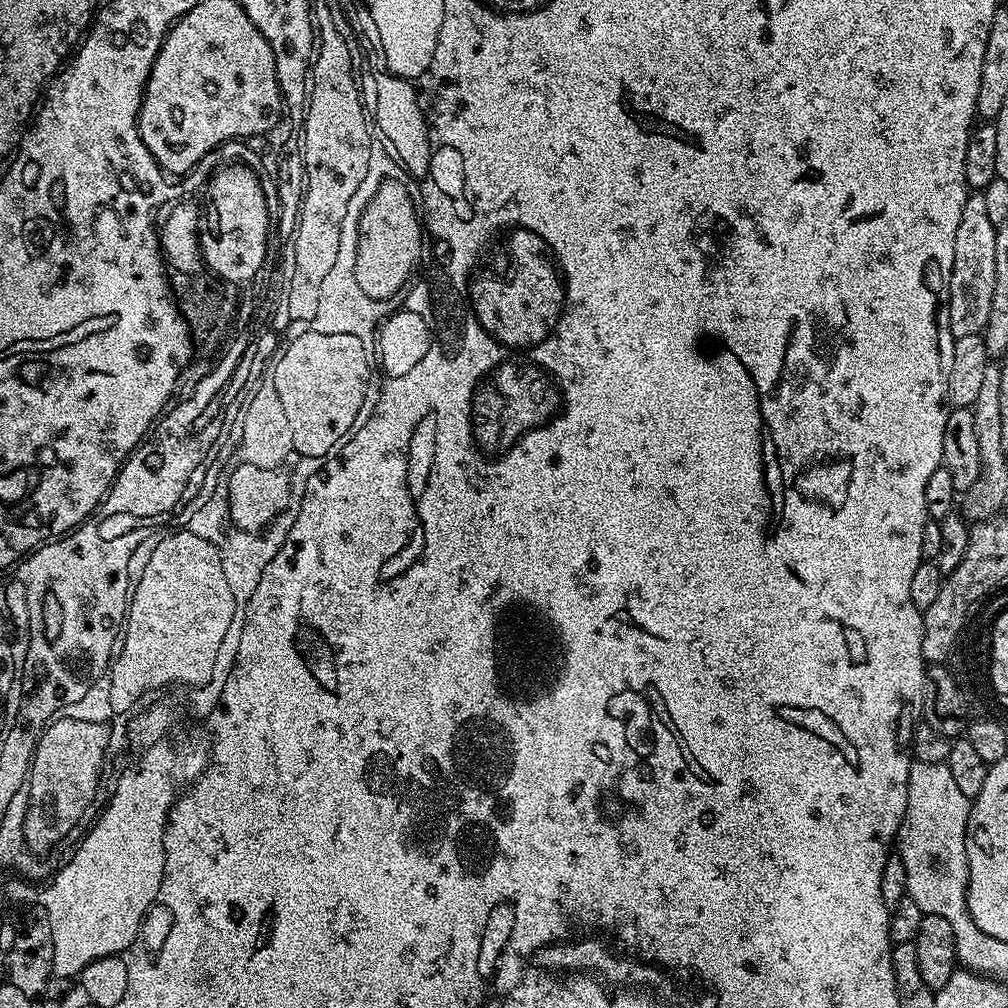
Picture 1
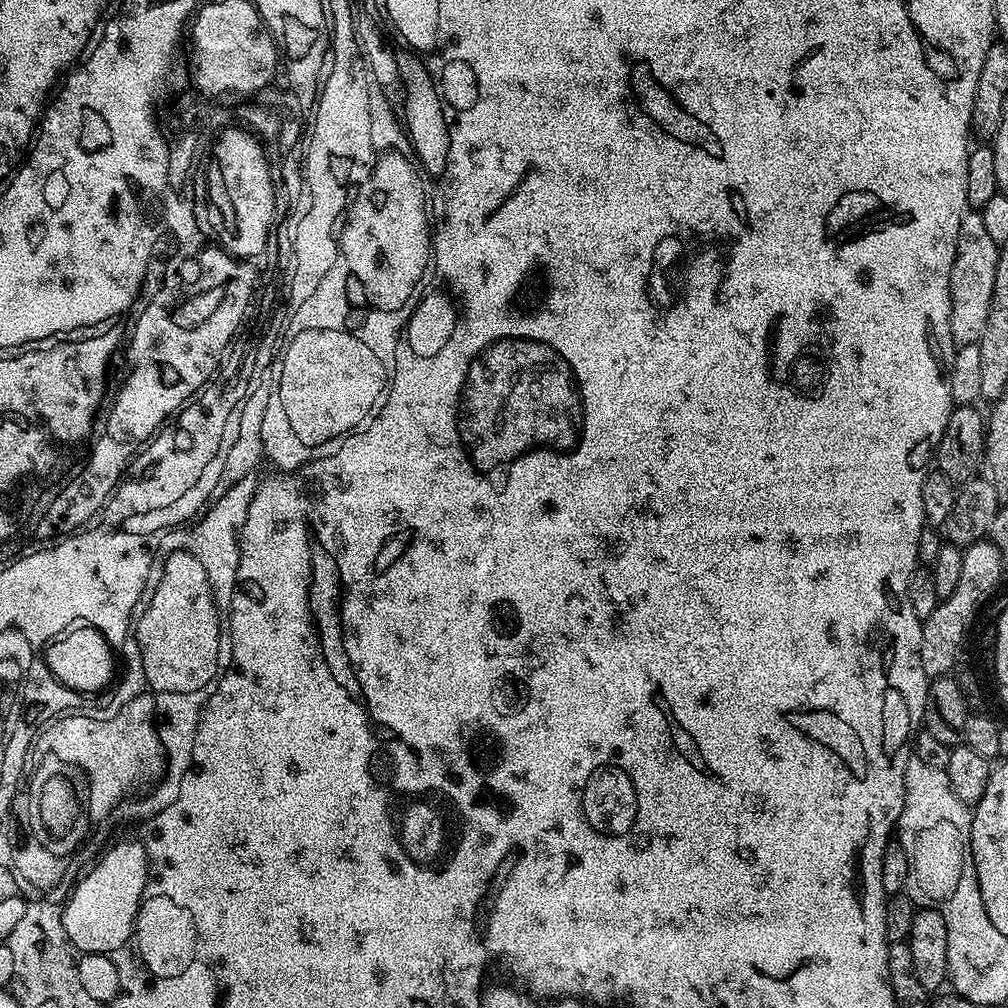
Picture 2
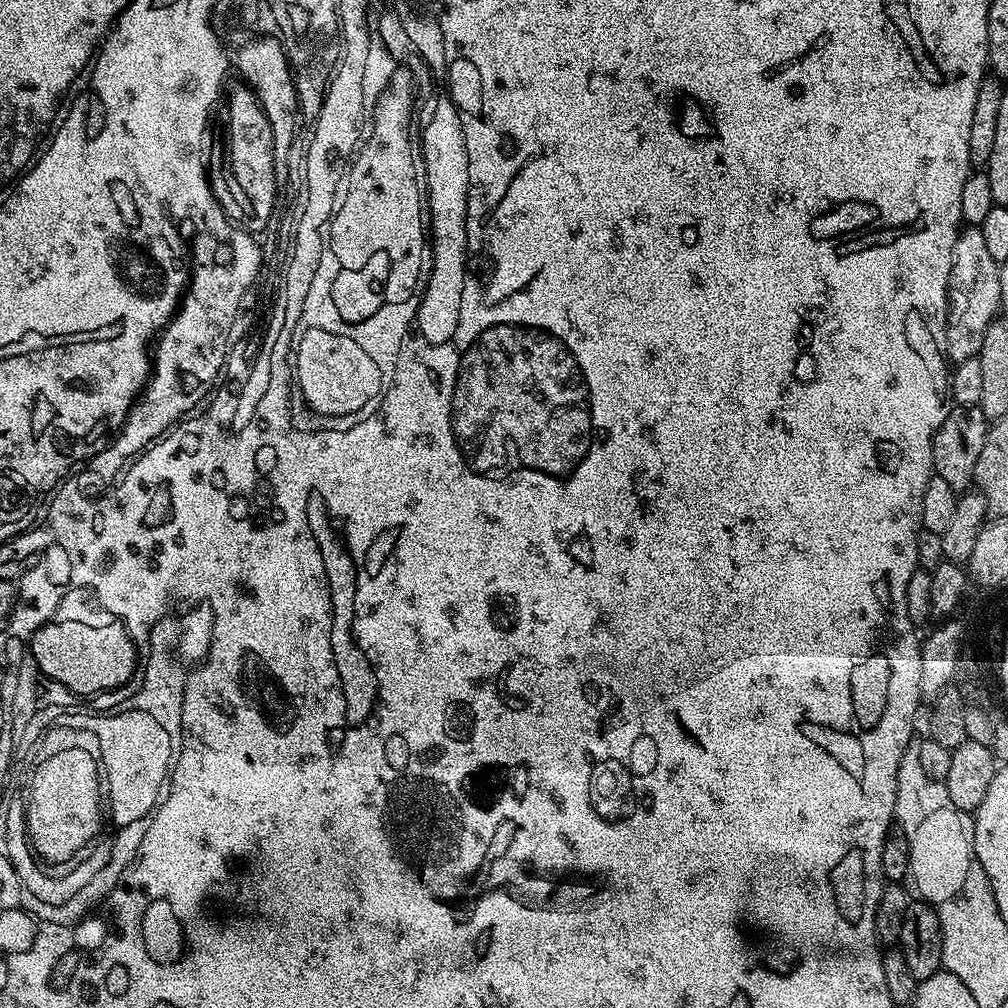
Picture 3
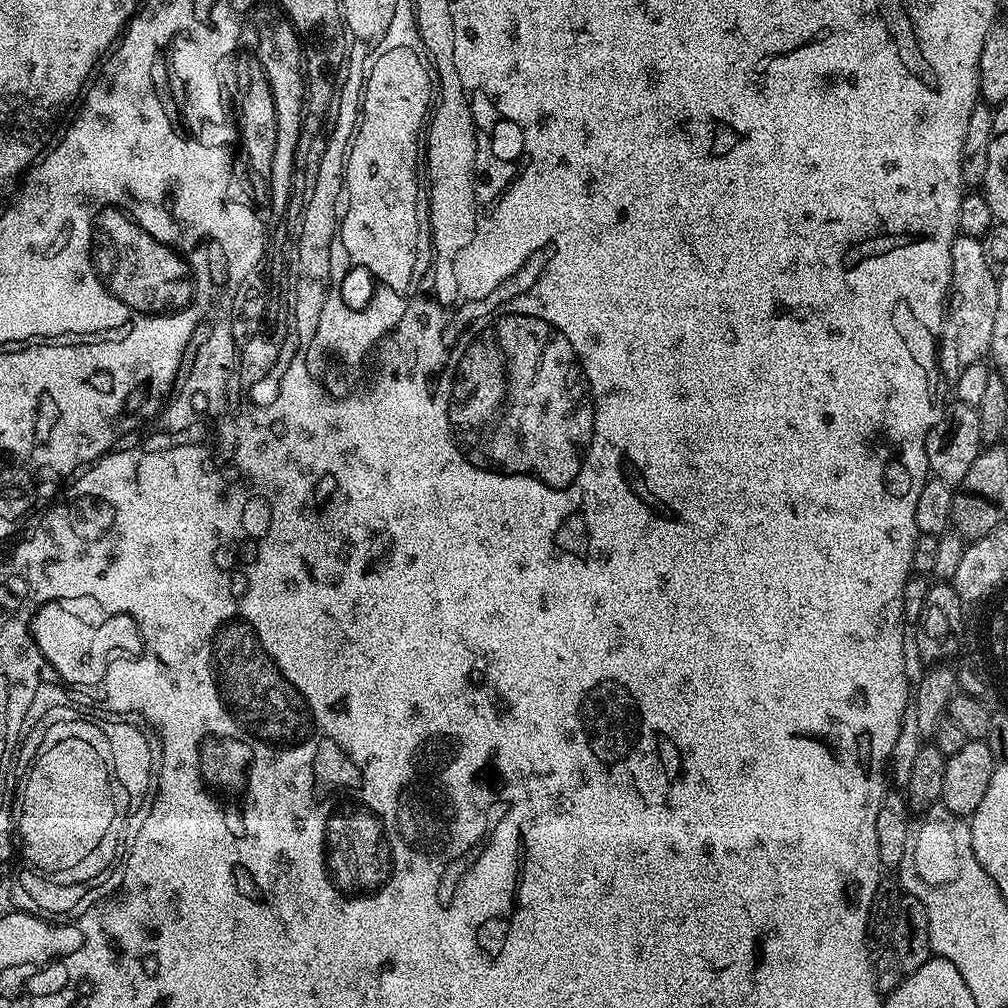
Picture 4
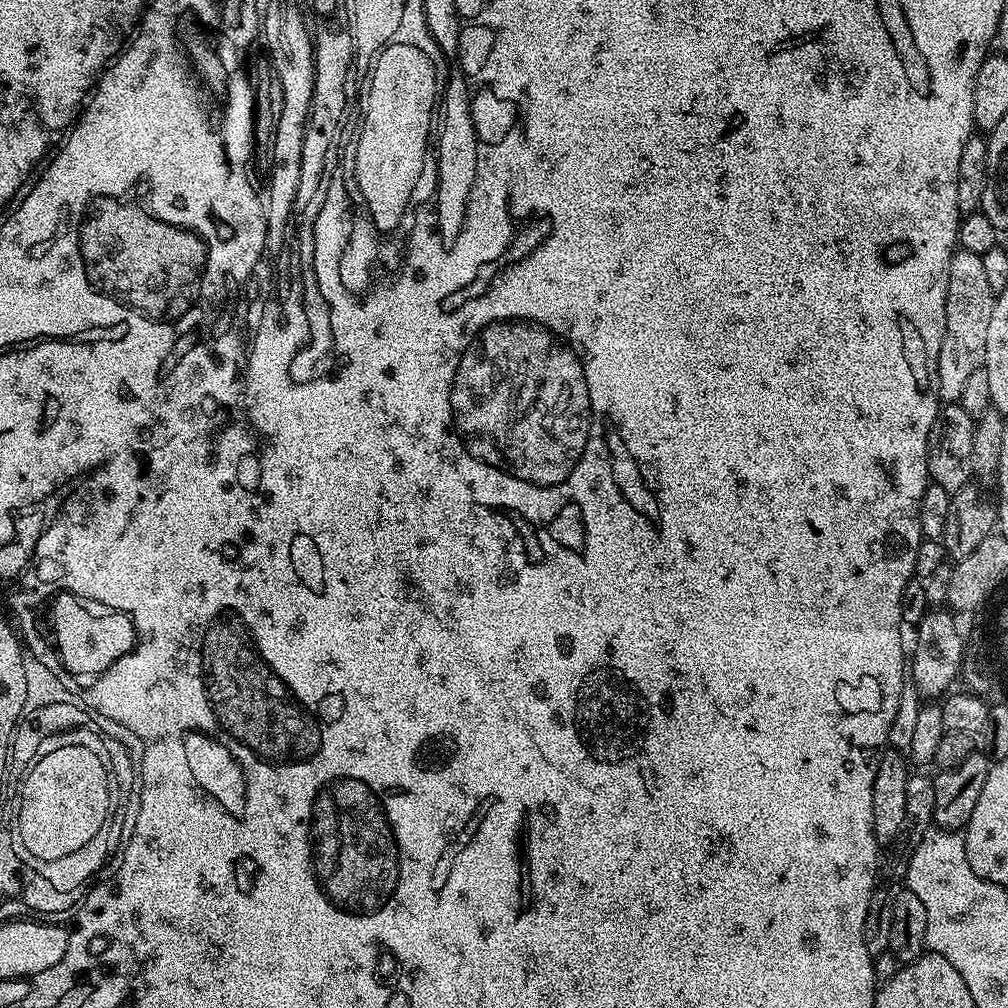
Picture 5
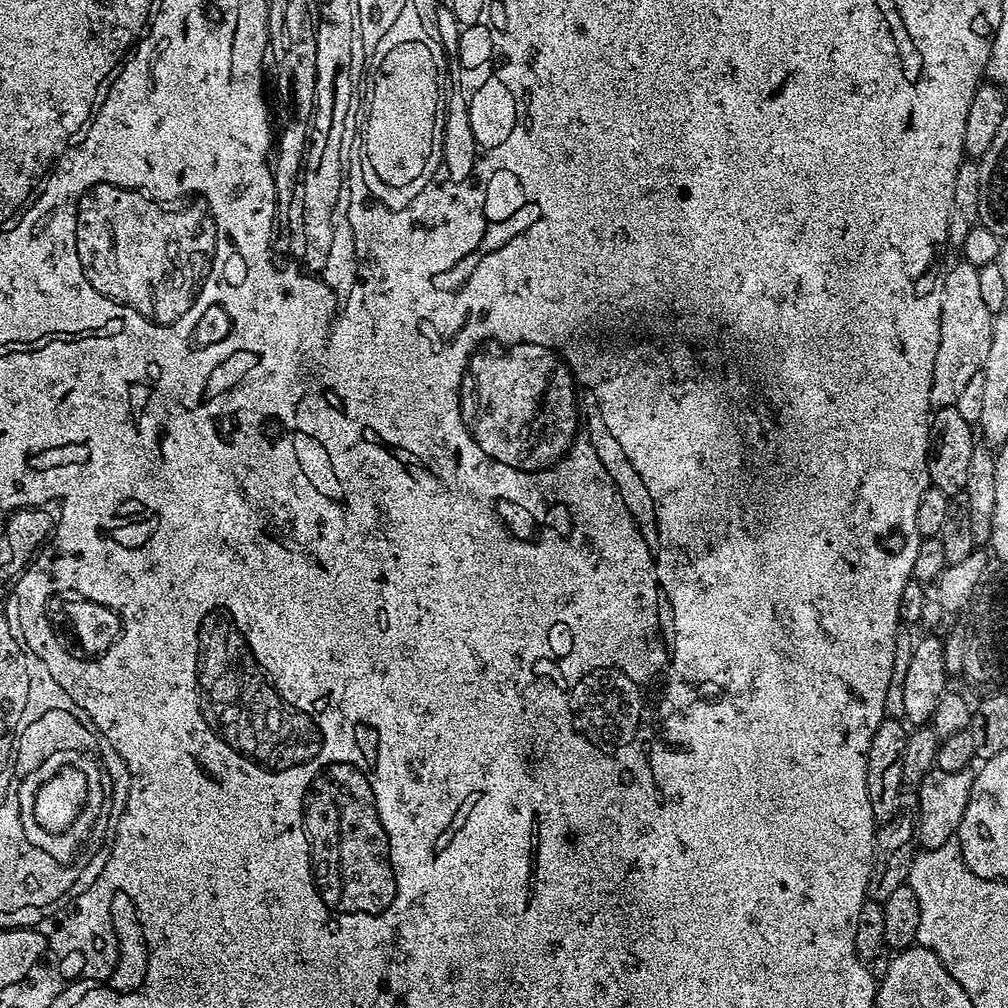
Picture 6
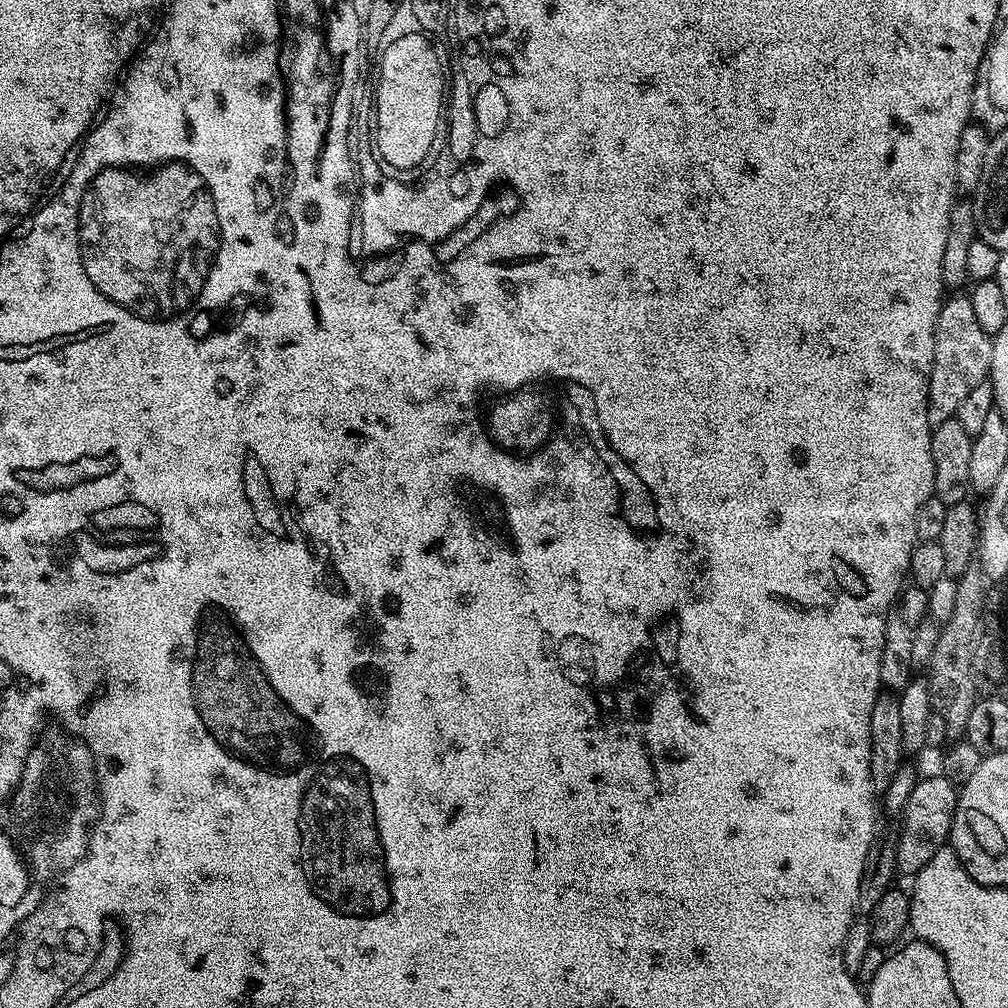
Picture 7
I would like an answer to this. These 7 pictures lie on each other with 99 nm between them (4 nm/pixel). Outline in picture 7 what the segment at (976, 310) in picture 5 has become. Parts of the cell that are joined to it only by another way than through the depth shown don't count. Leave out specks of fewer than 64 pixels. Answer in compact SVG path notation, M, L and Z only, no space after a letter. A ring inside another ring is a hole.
M960 294L949 295L941 304L934 330L934 362L928 375L928 422L933 426L953 419L966 394L989 379L992 336L978 326L968 295L956 295Z

